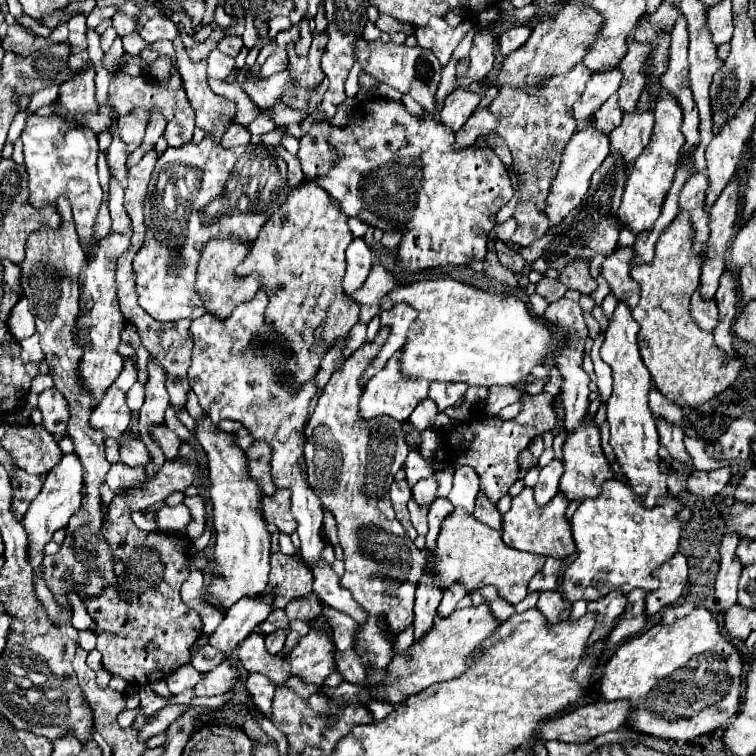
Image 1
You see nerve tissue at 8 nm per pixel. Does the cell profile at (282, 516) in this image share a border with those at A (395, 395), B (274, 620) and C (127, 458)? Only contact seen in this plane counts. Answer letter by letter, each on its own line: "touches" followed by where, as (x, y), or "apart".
A: apart
B: apart
C: apart

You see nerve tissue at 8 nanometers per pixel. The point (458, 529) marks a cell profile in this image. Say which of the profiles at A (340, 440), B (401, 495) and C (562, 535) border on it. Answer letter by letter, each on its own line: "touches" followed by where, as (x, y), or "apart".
A: touches (425, 562)
B: apart
C: touches (519, 550)

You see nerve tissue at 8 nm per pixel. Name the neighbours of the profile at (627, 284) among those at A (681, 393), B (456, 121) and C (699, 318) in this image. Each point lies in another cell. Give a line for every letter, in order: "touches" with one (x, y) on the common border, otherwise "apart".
A: touches (638, 287)
B: apart
C: apart

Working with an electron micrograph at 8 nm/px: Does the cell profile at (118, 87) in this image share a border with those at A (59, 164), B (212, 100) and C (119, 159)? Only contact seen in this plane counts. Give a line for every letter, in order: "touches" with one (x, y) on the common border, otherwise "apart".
A: touches (75, 125)
B: touches (187, 97)
C: touches (111, 122)

